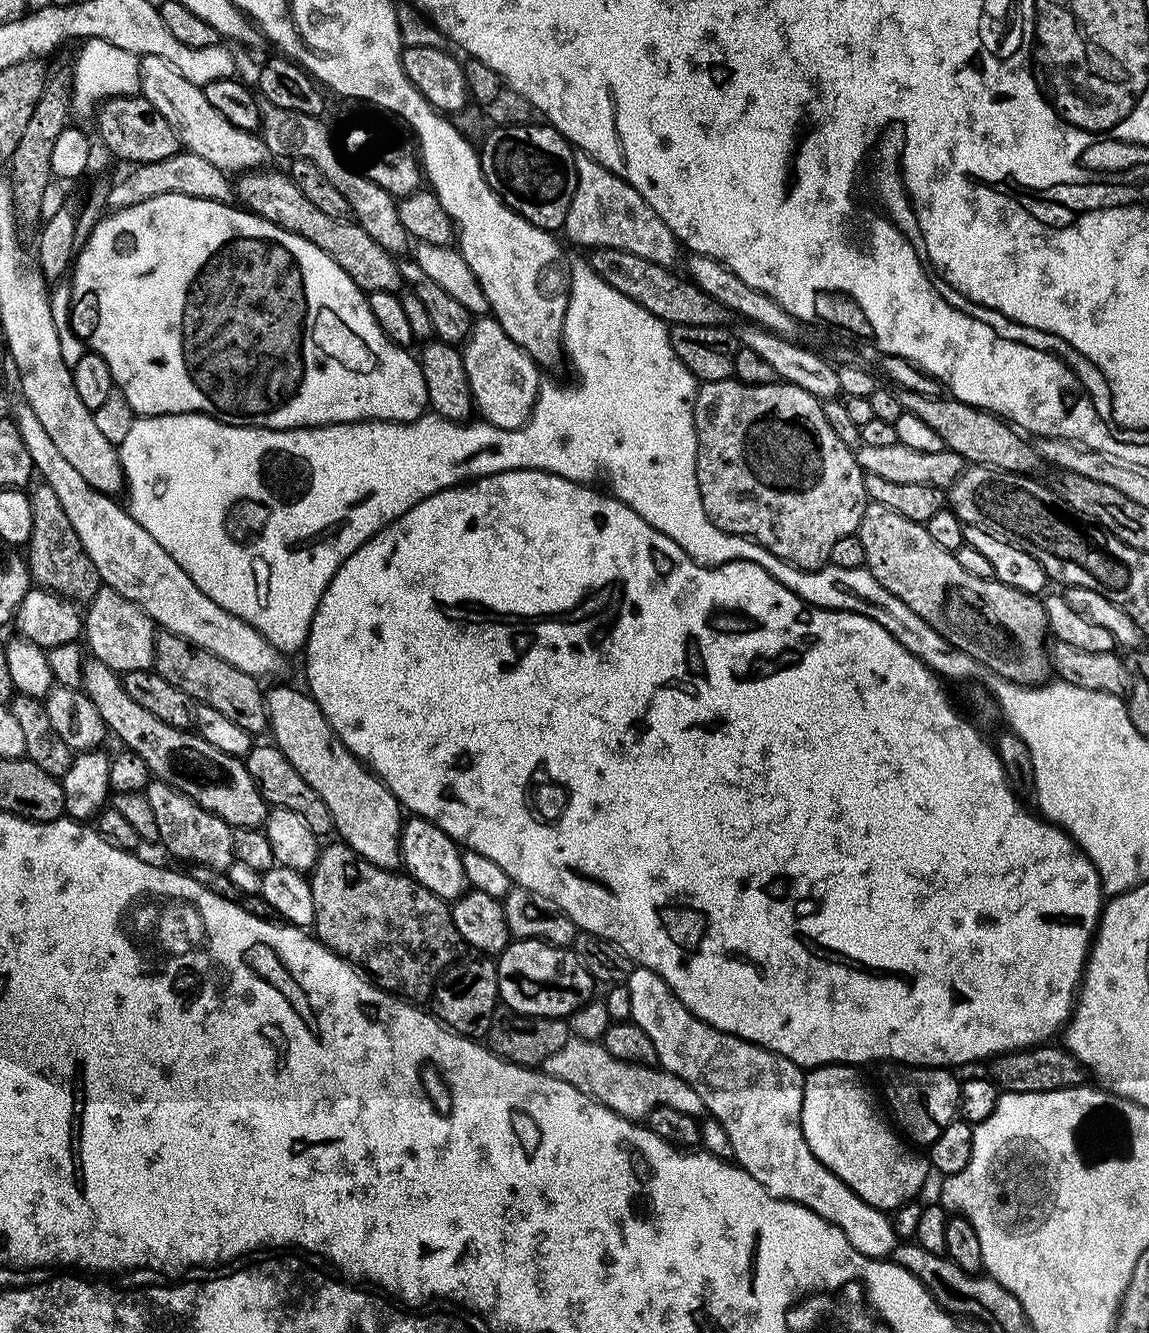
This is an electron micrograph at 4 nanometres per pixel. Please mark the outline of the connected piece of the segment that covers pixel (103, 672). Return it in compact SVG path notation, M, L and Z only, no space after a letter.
M91 655L84 662L82 691L90 698L90 702L94 702L98 714L102 714L102 722L108 728L109 733L115 736L116 732L117 738L124 743L121 745L127 751L139 754L146 761L148 771L155 779L174 786L174 790L178 790L189 796L194 802L198 802L198 806L202 806L202 810L210 810L210 814L218 814L218 818L222 818L233 828L260 828L263 825L270 811L270 805L262 798L258 786L254 786L254 778L250 778L241 757L222 754L222 750L218 750L218 746L210 746L210 742L206 742L202 737L196 735L195 731L175 728L162 722L162 718L154 718L154 714L150 714L150 710L138 706L138 702L134 702L134 698L130 698L130 694L126 694L121 673L110 670L110 666L106 666L106 662L98 662L98 658Z

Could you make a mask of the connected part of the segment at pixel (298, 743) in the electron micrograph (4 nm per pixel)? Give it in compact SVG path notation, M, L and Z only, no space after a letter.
M272 688L266 692L266 707L271 739L290 758L290 766L326 802L332 815L335 835L348 844L366 862L379 868L401 867L400 829L402 809L396 796L334 734L330 722L322 714L307 691L296 688Z

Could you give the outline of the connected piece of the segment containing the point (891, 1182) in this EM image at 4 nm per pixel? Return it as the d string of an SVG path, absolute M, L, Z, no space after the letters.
M822 1064L805 1075L802 1134L814 1158L842 1178L854 1194L875 1208L895 1210L917 1199L916 1195L928 1180L930 1165L921 1153L919 1156L911 1152L916 1150L901 1139L897 1129L886 1119L878 1100L876 1105L871 1090L856 1072L859 1071L847 1064Z

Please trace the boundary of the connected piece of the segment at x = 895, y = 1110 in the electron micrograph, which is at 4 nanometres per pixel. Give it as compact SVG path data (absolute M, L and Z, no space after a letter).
M895 1062L889 1063L885 1068L888 1069L884 1072L883 1103L886 1108L888 1103L887 1111L890 1116L892 1111L893 1116L891 1119L913 1145L932 1144L934 1138L938 1138L938 1134L942 1134L942 1130L946 1130L946 1126L957 1119L960 1111L960 1080L952 1077L955 1075L947 1068L925 1068Z

